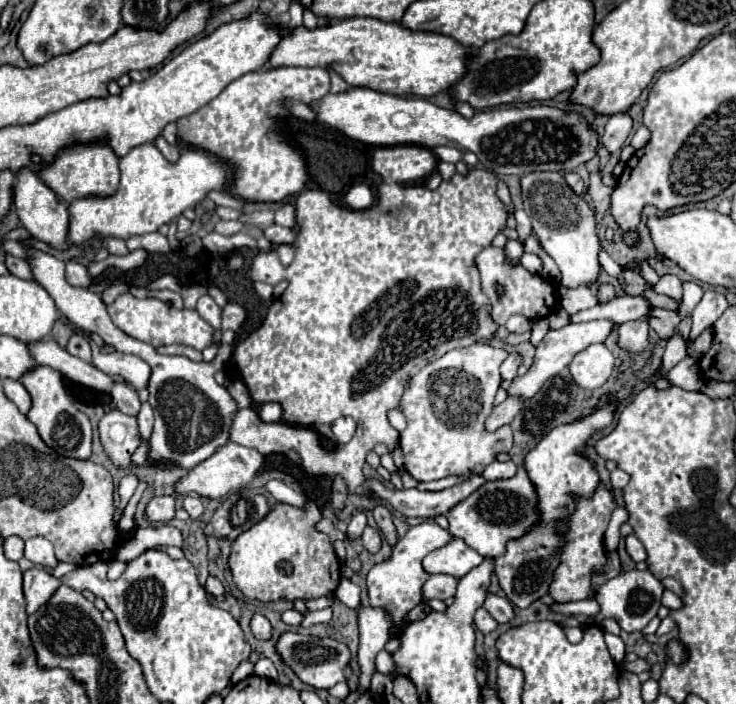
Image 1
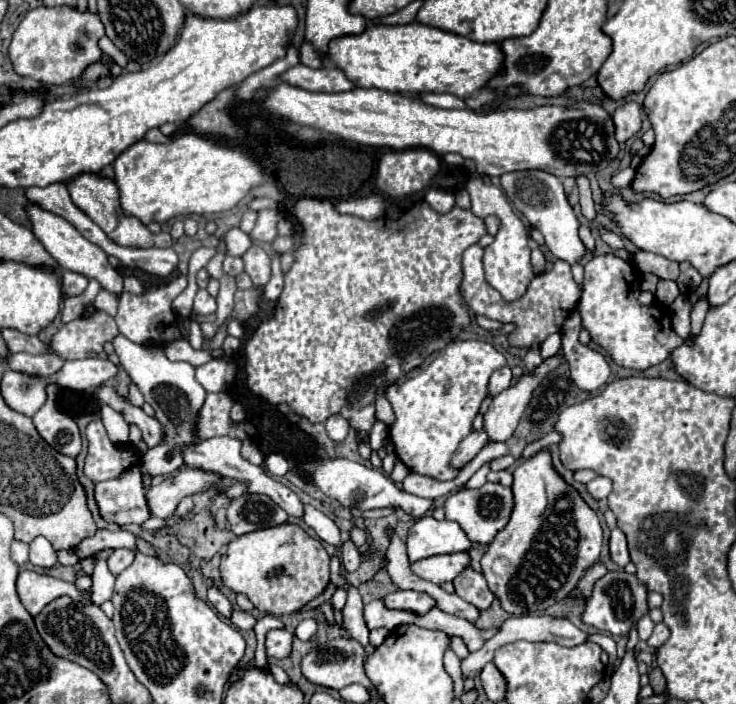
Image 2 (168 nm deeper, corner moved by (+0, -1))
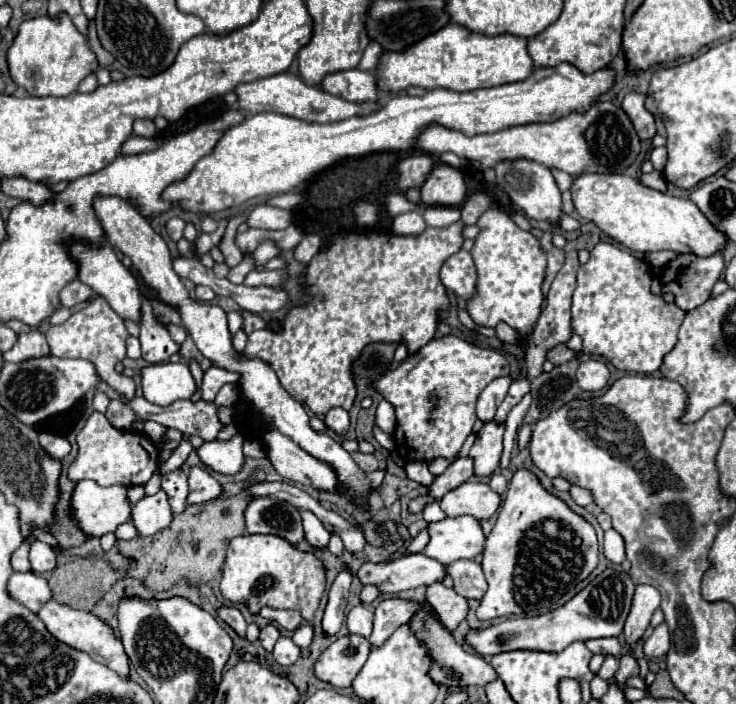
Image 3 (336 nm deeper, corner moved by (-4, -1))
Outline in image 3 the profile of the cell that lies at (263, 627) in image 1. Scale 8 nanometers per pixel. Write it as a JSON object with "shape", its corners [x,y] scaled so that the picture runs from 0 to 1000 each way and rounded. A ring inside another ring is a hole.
{"shape":[[[380,905],[375,911],[375,919],[370,925],[370,933],[372,933],[372,939],[378,945],[394,947],[408,933],[408,922],[399,916],[399,911],[394,905]]]}

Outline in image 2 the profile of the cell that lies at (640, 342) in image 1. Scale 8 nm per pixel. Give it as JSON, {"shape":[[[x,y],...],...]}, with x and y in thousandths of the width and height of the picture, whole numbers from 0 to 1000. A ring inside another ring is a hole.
{"shape":[[[807,362],[793,379],[793,411],[785,430],[791,462],[802,470],[804,484],[829,501],[829,507],[853,524],[875,527],[899,516],[910,501],[929,487],[916,467],[913,450],[905,436],[905,456],[897,450],[891,433],[870,433],[870,385],[856,374],[834,362]]]}

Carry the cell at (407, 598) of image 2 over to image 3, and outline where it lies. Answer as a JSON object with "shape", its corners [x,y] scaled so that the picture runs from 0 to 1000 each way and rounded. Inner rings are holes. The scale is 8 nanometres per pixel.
{"shape":[[[530,848],[522,851],[508,874],[508,896],[500,905],[500,913],[505,922],[519,919],[524,913],[524,908],[530,908],[530,902],[549,885],[554,885],[560,879],[560,874],[571,865],[571,862],[582,862],[582,857],[565,857],[565,854],[549,854],[541,848]]]}

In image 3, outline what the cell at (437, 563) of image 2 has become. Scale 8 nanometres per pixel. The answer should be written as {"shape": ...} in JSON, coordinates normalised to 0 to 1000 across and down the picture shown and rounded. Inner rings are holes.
{"shape":[[[573,786],[549,788],[524,800],[495,800],[484,814],[492,831],[511,831],[516,842],[530,845],[571,831],[587,831],[590,825],[601,825],[603,817],[606,805]]]}

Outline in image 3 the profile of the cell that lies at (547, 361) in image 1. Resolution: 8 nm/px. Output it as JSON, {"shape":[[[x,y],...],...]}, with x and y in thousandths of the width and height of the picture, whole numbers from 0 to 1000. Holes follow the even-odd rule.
{"shape":[[[660,601],[647,618],[647,626],[639,638],[639,652],[644,655],[644,675],[649,680],[668,675],[677,666],[682,646],[682,618],[685,604],[677,601]]]}

